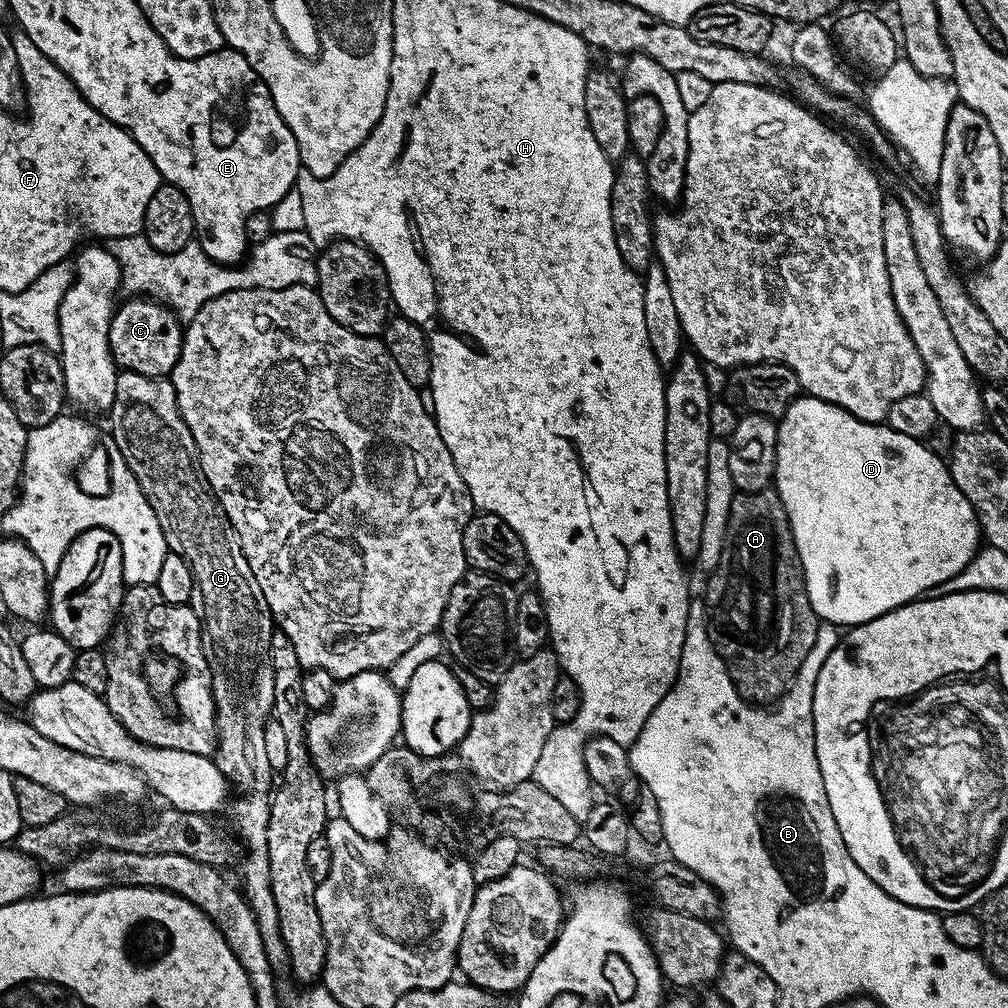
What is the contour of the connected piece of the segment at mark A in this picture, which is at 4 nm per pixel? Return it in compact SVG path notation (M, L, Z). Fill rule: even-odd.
M775 487L736 493L734 502L730 502L728 529L715 575L716 588L710 589L706 595L708 633L710 642L714 642L714 650L718 650L730 678L745 700L756 704L779 701L796 679L806 654L810 654L822 621L814 606L810 606L796 543L788 529L786 506L782 506L782 498Z

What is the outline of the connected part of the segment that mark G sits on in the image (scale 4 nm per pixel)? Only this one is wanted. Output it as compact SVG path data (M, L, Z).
M121 371L116 378L116 397L110 409L111 416L112 443L118 446L126 466L130 466L142 486L142 494L146 494L146 502L150 502L150 510L154 510L158 526L162 526L162 534L168 543L169 552L183 558L186 566L190 566L190 574L194 578L190 607L196 611L196 617L200 620L202 650L210 666L212 697L216 707L214 759L224 779L235 791L237 788L241 792L241 796L236 801L233 799L231 804L233 803L232 824L236 827L234 832L244 851L238 864L238 869L240 868L241 874L244 875L242 891L249 907L252 908L269 963L273 966L283 965L287 961L288 951L280 937L278 910L274 906L274 896L270 890L268 861L268 819L272 809L270 789L273 787L274 770L266 755L264 722L272 716L274 702L274 674L268 657L268 646L274 631L272 613L269 612L266 598L250 570L250 562L246 562L239 534L228 521L228 516L213 496L212 489L204 481L200 460L196 457L196 443L178 410L176 391L171 379Z

